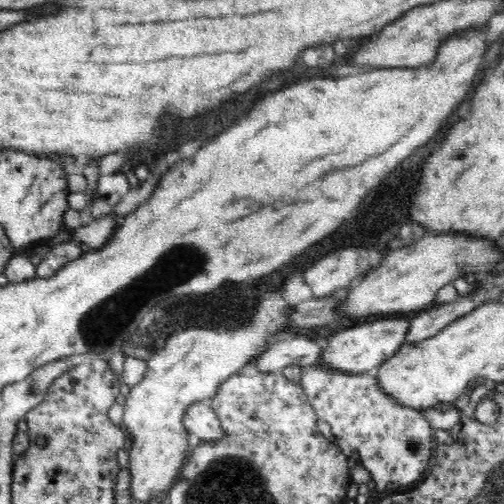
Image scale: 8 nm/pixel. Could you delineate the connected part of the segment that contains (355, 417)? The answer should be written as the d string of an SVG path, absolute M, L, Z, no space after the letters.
M316 364L302 368L299 385L317 417L330 425L338 448L346 454L358 452L357 459L370 472L378 490L384 491L388 484L415 486L414 482L426 476L432 446L436 446L435 430L423 411L406 407L384 393L374 372L350 374Z

